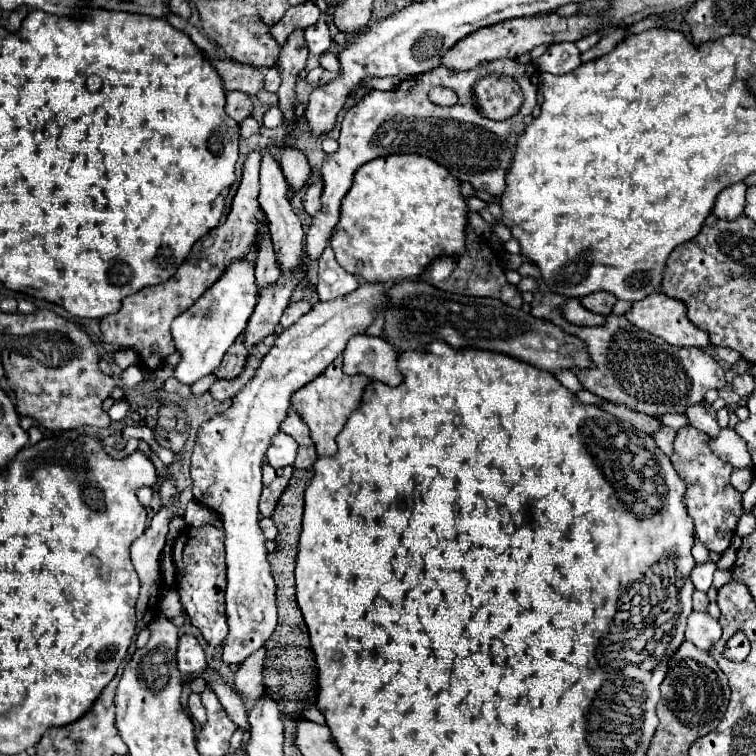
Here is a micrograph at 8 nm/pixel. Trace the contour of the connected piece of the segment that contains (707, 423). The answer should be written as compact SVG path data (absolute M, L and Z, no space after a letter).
M700 402L696 406L688 406L684 416L688 418L688 424L692 424L694 428L702 430L708 436L716 436L716 432L720 432L720 426L716 424L714 408L706 402Z

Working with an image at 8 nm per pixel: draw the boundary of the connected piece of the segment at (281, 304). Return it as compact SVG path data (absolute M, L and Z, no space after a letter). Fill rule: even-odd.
M492 60L492 62L482 62L480 66L466 70L466 72L454 72L448 70L446 66L436 68L432 72L426 72L424 76L414 76L412 80L402 82L400 86L408 88L398 88L392 92L380 92L372 90L368 96L362 98L360 104L350 108L342 120L340 128L340 138L338 138L338 150L334 154L328 154L322 166L322 180L324 180L324 194L322 194L322 210L312 218L310 230L306 234L304 242L304 258L300 262L300 270L296 268L294 272L282 274L274 284L264 288L260 292L260 300L254 308L254 314L250 316L248 328L244 332L246 348L252 350L262 338L274 332L274 328L280 322L282 312L290 304L290 296L294 288L300 284L304 278L304 272L308 270L308 262L314 262L320 258L324 248L328 246L328 240L334 234L334 226L340 216L340 202L346 196L348 188L352 186L354 172L380 156L386 154L422 154L432 158L434 162L442 164L444 168L452 170L454 176L460 182L470 182L476 190L486 190L492 196L500 196L504 192L504 176L506 170L512 162L512 156L516 152L516 140L524 130L524 118L532 114L532 108L536 106L536 92L538 92L538 82L536 82L536 72L532 74L532 64L520 64L516 60ZM492 72L502 72L508 76L514 76L516 82L520 84L526 100L520 108L520 112L504 122L492 122L484 118L474 106L472 106L472 84L488 76ZM434 86L444 86L450 88L458 94L456 106L442 108L436 106L428 100L428 92Z

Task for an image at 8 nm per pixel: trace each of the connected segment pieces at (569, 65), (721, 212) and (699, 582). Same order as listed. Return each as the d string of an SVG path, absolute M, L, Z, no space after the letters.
M560 42L560 44L548 46L548 50L533 63L538 66L540 73L550 74L568 74L582 64L580 52L572 42Z
M738 182L738 184L732 184L728 188L724 188L718 196L716 196L716 202L714 202L714 212L716 216L720 218L736 218L744 212L744 192L746 192L746 184L744 182Z
M708 560L704 564L694 564L694 568L690 572L694 588L706 592L712 586L712 574L714 574L714 570L716 570L716 564L712 560Z

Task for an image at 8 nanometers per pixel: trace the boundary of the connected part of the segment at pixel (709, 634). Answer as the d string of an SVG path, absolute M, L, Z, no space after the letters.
M692 612L686 622L686 638L700 650L708 652L720 640L720 624L708 612Z

